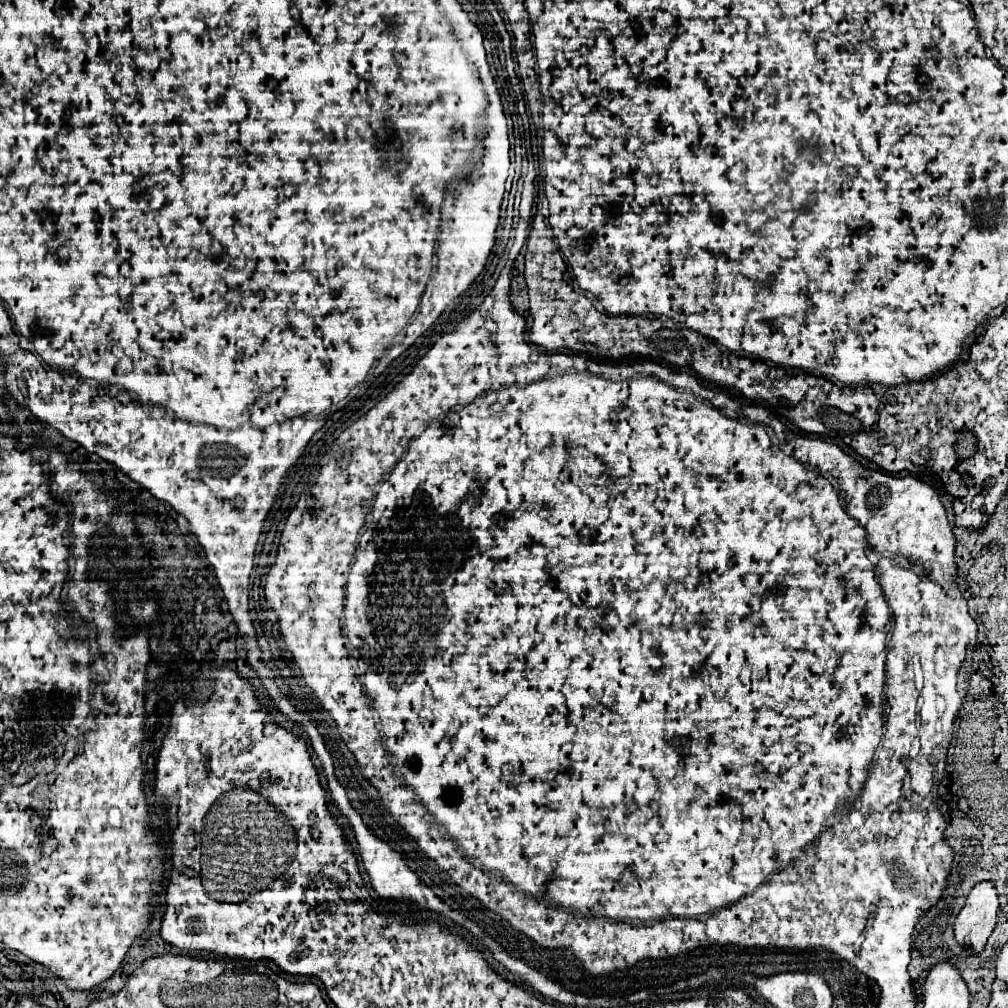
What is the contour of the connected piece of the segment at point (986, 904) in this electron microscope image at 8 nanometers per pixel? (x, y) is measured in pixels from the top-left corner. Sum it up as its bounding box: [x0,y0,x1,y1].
[955,883,999,953]

